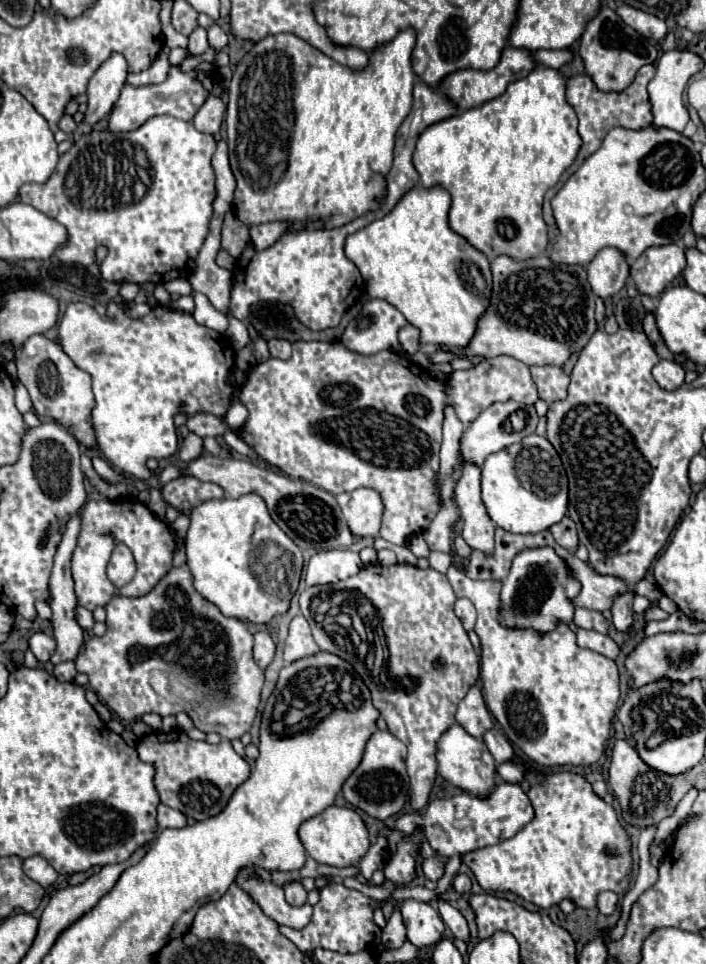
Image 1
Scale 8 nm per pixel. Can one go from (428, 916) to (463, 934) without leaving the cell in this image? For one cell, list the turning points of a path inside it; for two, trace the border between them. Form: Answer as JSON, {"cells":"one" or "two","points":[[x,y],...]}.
{"cells":"two","points":[[437,906],[439,914],[441,915],[443,922],[445,922],[448,932]]}

